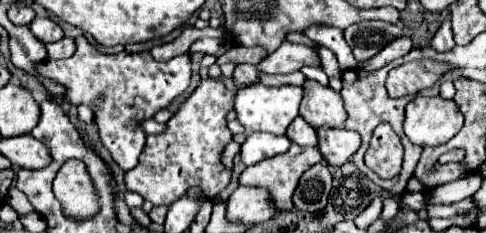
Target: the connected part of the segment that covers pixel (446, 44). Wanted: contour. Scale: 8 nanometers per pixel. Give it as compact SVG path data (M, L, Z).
M449 18L443 20L443 24L441 24L441 28L437 30L437 34L433 36L431 44L433 44L433 48L435 48L437 52L445 52L445 50L451 50L451 48L455 46L455 42L453 42L453 32L451 32L451 20L449 20Z

